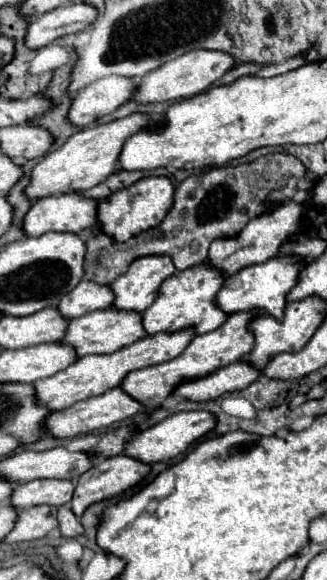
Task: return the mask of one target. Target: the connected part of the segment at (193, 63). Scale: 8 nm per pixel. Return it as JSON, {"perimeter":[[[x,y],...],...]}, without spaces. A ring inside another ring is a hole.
{"perimeter":[[[192,50],[192,52],[186,52],[186,54],[182,54],[182,56],[166,62],[164,66],[156,68],[156,70],[152,70],[148,74],[144,74],[132,98],[136,102],[140,102],[140,104],[184,100],[184,98],[190,98],[190,96],[196,96],[196,94],[202,94],[204,90],[208,90],[232,66],[234,66],[234,60],[230,60],[230,56],[226,56],[226,52]]]}

